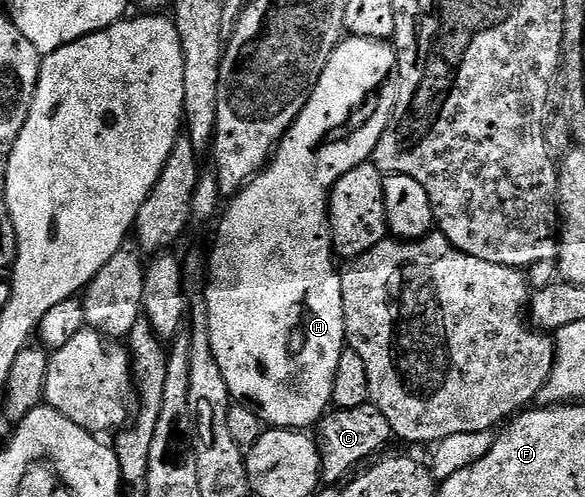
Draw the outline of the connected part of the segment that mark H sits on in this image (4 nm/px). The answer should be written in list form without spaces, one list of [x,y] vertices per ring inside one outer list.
[[[343,38],[332,53],[324,73],[320,73],[320,81],[316,81],[308,105],[304,105],[300,117],[296,117],[296,121],[290,126],[286,136],[275,147],[274,154],[270,156],[270,162],[266,164],[266,168],[247,187],[243,187],[237,195],[229,200],[230,208],[228,208],[228,203],[217,220],[218,236],[214,239],[214,252],[208,255],[208,282],[205,284],[207,287],[204,292],[208,309],[208,333],[212,337],[212,353],[216,357],[216,365],[220,365],[220,373],[224,373],[224,385],[228,385],[231,400],[235,404],[252,408],[261,417],[263,424],[269,425],[271,428],[313,428],[322,416],[327,414],[328,408],[331,406],[332,381],[336,377],[336,365],[340,365],[340,357],[347,346],[347,341],[344,329],[344,305],[342,304],[342,276],[339,268],[334,268],[336,256],[334,242],[330,236],[330,197],[328,193],[334,188],[336,181],[340,181],[340,177],[344,177],[344,173],[356,169],[373,156],[384,129],[394,115],[394,106],[397,100],[398,53],[394,49],[393,42],[385,39]]]

